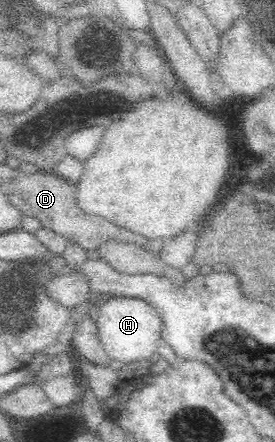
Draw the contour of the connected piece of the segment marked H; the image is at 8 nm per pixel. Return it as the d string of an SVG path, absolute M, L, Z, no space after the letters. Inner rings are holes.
M107 296L98 303L98 318L96 318L97 334L100 344L106 356L114 364L117 361L122 363L144 364L148 356L156 352L162 332L161 318L158 318L156 310L140 302L138 298L126 296ZM144 358L144 360L142 360Z

